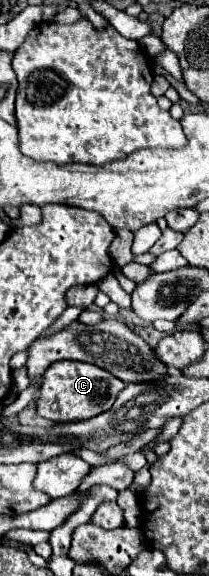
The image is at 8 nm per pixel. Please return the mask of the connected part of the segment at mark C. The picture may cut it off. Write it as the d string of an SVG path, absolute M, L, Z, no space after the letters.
M59 360L53 366L49 366L47 372L43 374L41 392L35 406L43 418L49 418L55 422L79 422L79 420L87 420L111 410L111 406L117 400L117 394L123 388L125 388L123 380L115 378L111 372L95 364Z

